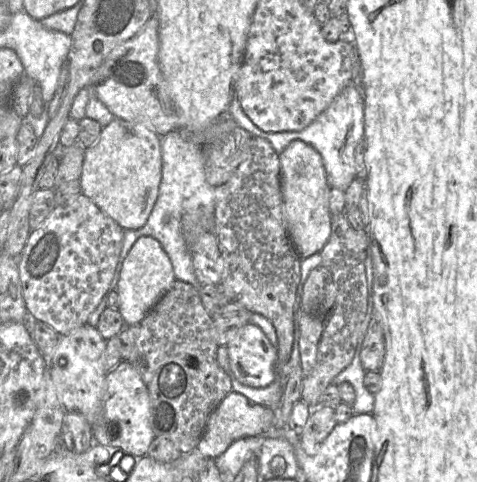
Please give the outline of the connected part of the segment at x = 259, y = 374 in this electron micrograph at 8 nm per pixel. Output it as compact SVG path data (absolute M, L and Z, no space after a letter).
M249 323L240 328L226 347L231 371L241 384L253 388L265 388L276 380L278 349L271 344L258 326Z

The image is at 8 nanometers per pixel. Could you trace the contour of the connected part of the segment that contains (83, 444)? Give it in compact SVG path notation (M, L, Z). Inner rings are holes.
M75 411L66 412L61 433L66 449L76 454L86 452L94 443L92 426L83 415Z

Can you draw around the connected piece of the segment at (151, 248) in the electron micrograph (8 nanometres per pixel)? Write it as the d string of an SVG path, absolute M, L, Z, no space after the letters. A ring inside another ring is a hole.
M140 237L126 256L117 284L119 312L125 326L141 322L152 307L176 281L171 261L161 244L153 237Z

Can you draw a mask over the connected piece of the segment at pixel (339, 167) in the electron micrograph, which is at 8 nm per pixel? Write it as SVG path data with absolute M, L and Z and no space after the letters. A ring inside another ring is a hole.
M354 82L349 83L331 104L309 126L301 131L262 131L243 112L235 96L228 107L227 115L235 121L238 127L248 131L252 136L266 139L279 155L295 140L311 145L322 157L328 183L331 187L345 191L356 177L355 149L364 138L364 96L361 86Z

